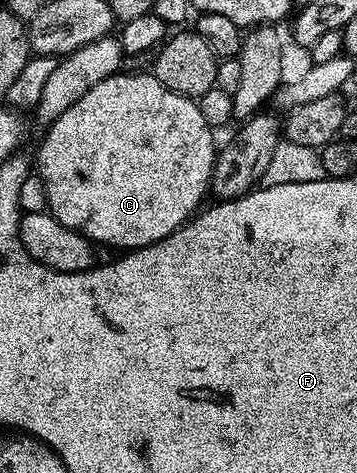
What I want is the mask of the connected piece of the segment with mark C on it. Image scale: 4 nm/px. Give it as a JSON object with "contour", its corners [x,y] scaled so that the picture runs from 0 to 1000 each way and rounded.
{"contour":[[[331,154],[277,171],[277,180],[244,188],[244,197],[232,197],[232,205],[221,205],[221,214],[210,214],[210,222],[188,230],[188,239],[146,254],[134,268],[137,279],[118,290],[115,313],[104,319],[104,345],[98,336],[101,368],[115,372],[120,391],[132,400],[134,448],[176,476],[188,476],[188,484],[210,484],[227,497],[244,499],[263,516],[297,514],[305,522],[339,522],[328,526],[423,518],[468,501],[482,488],[515,480],[543,448],[566,436],[563,419],[574,410],[580,414],[588,410],[597,349],[608,342],[613,326],[611,313],[605,309],[597,313],[599,271],[585,268],[580,256],[569,256],[569,239],[552,228],[543,211],[468,188],[426,154]]]}

